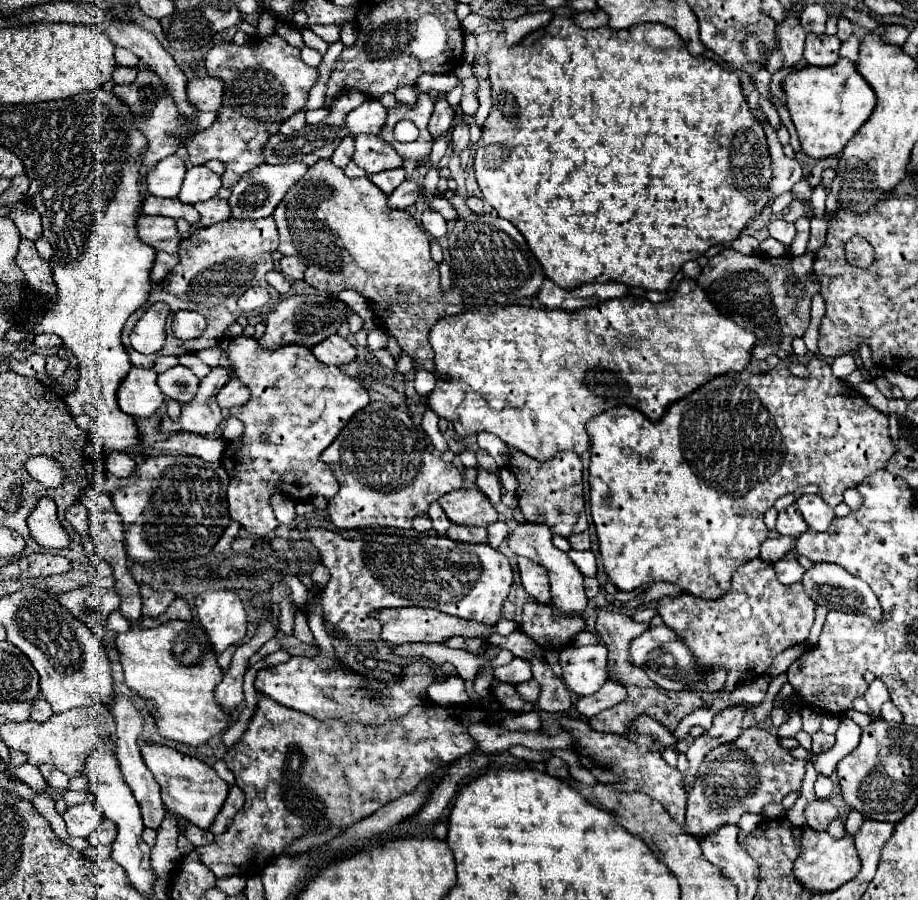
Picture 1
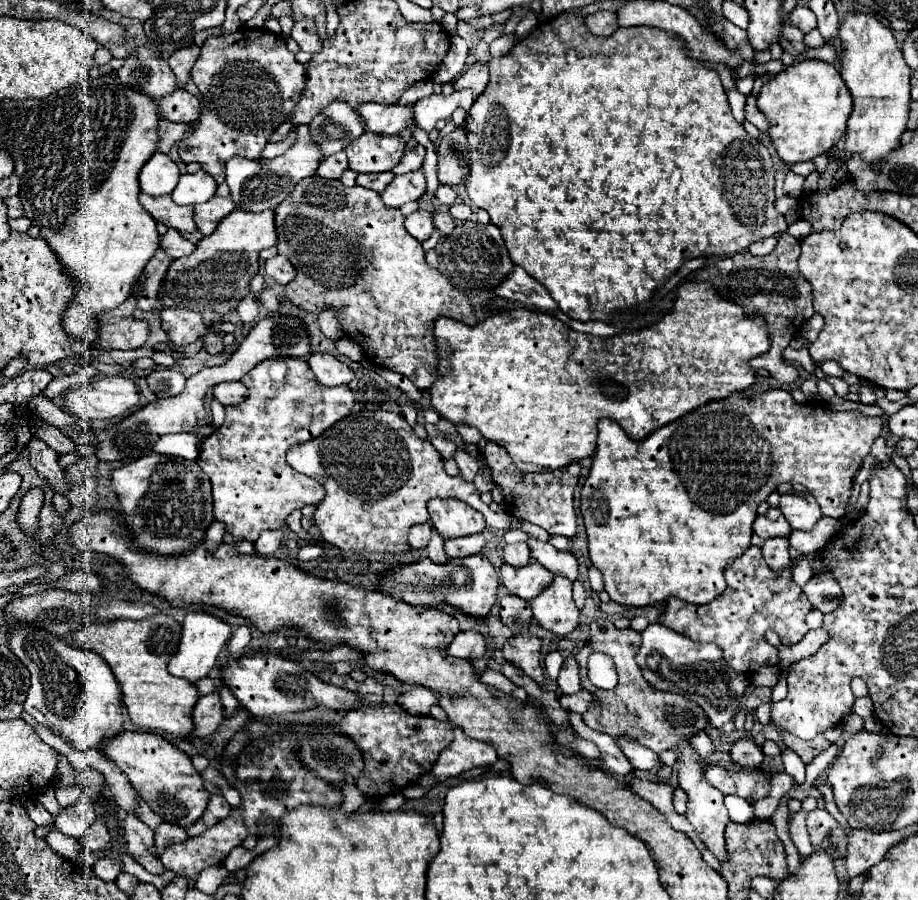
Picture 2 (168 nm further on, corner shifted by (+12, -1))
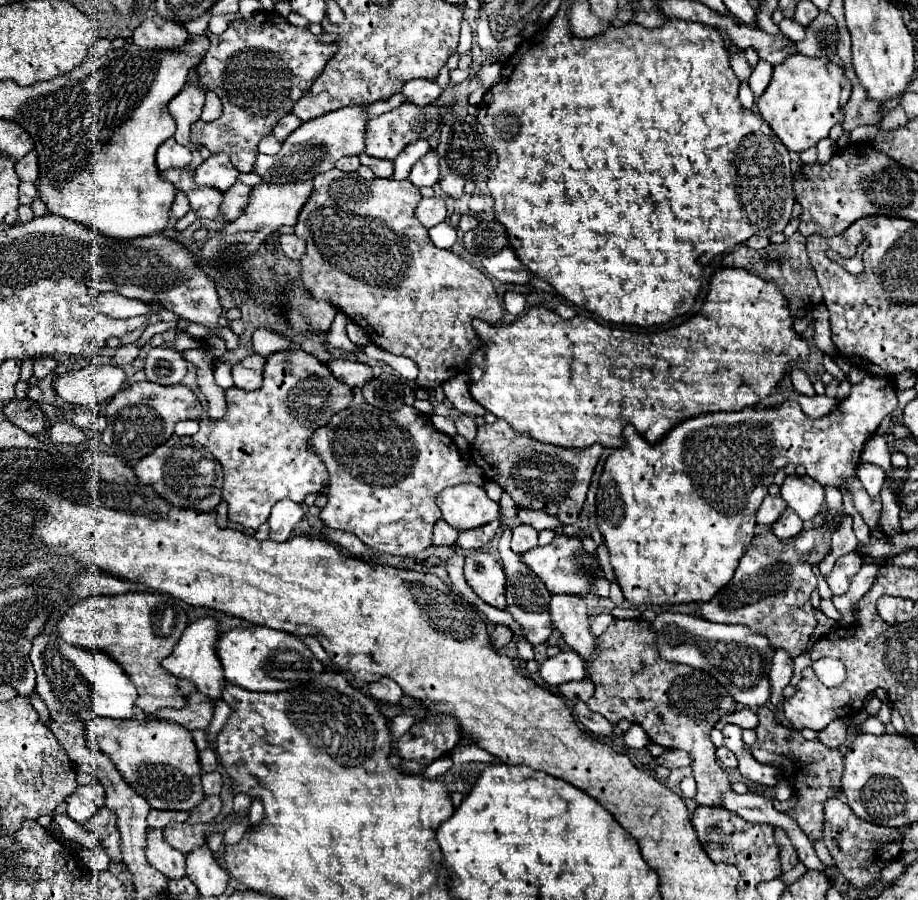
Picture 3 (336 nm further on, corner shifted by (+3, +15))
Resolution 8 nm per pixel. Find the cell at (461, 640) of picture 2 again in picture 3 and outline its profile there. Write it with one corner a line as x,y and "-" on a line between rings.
496,626
494,632
490,634
490,644
494,650
500,650
502,646
506,646
512,640
512,630
508,626

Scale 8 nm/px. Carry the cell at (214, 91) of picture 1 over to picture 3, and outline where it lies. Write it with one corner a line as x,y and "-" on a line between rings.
186,84
170,102
168,102
168,110
176,120
176,134
174,140
190,150
198,150
194,144
190,144
190,126
200,118
202,114
202,106
204,106
204,92
194,86
194,84

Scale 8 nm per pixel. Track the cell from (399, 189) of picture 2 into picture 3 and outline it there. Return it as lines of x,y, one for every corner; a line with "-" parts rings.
432,148
428,154
424,154
410,170
408,180
416,186
416,188
424,188
424,186
434,186
438,182
438,162
440,156
438,152

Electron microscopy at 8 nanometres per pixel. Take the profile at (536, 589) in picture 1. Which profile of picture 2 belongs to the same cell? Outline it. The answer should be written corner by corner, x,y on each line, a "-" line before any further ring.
529,562
521,568
503,564
499,574
503,586
511,594
521,596
523,600
533,600
535,596
539,596
547,586
551,586
555,578
555,574
549,572
545,566
541,566
539,562

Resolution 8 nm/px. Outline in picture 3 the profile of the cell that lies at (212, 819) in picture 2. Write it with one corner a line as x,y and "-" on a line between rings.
206,796
196,808
190,810
190,824
200,824
200,822
212,822
222,810
222,798
220,796

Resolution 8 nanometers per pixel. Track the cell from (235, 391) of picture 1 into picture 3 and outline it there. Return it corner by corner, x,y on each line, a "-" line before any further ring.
248,356
244,360
240,360
234,368
232,368
232,378
234,378
234,386
242,388
242,390
256,390
262,386
262,370
264,370
264,360
262,356

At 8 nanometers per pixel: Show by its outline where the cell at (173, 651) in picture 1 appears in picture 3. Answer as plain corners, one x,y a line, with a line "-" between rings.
128,592
120,596
92,596
74,604
58,622
58,632
68,644
110,654
130,676
138,688
136,706
144,714
154,714
158,708
182,708
186,696
178,692
178,678
162,672
162,660
180,640
188,616
180,608
180,600
166,594

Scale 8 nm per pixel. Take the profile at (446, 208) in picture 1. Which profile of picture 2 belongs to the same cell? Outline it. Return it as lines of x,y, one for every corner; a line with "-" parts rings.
433,214
433,222
435,222
435,228
437,230
441,230
445,236
451,236
451,232
453,232
453,228
457,226
457,222
449,216
449,214

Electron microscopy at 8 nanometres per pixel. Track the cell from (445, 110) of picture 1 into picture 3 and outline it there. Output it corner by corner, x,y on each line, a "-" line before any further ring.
416,140
414,144
406,146
406,148
398,154
398,158
394,160
394,176
392,176
392,178
394,178
394,180
406,180
410,168
414,166
414,162
416,162
418,158
422,158
428,150
430,150
428,140

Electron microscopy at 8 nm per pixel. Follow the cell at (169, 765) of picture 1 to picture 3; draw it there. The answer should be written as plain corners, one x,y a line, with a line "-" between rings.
96,718
88,724
86,734
90,746
100,754
110,756
124,780
134,786
152,808
192,810
204,800
204,790
200,786
202,768
190,730
170,724
170,720

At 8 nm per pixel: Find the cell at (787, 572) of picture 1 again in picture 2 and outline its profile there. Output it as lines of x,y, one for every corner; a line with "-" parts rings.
769,538
769,540
765,540
761,550
763,550
765,562
775,570
785,568
791,562
791,558
789,558
789,538

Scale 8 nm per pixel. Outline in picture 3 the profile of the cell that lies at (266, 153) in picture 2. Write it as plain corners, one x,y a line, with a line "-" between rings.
272,134
264,137
258,144
258,151
268,155
277,154
280,151
280,143

